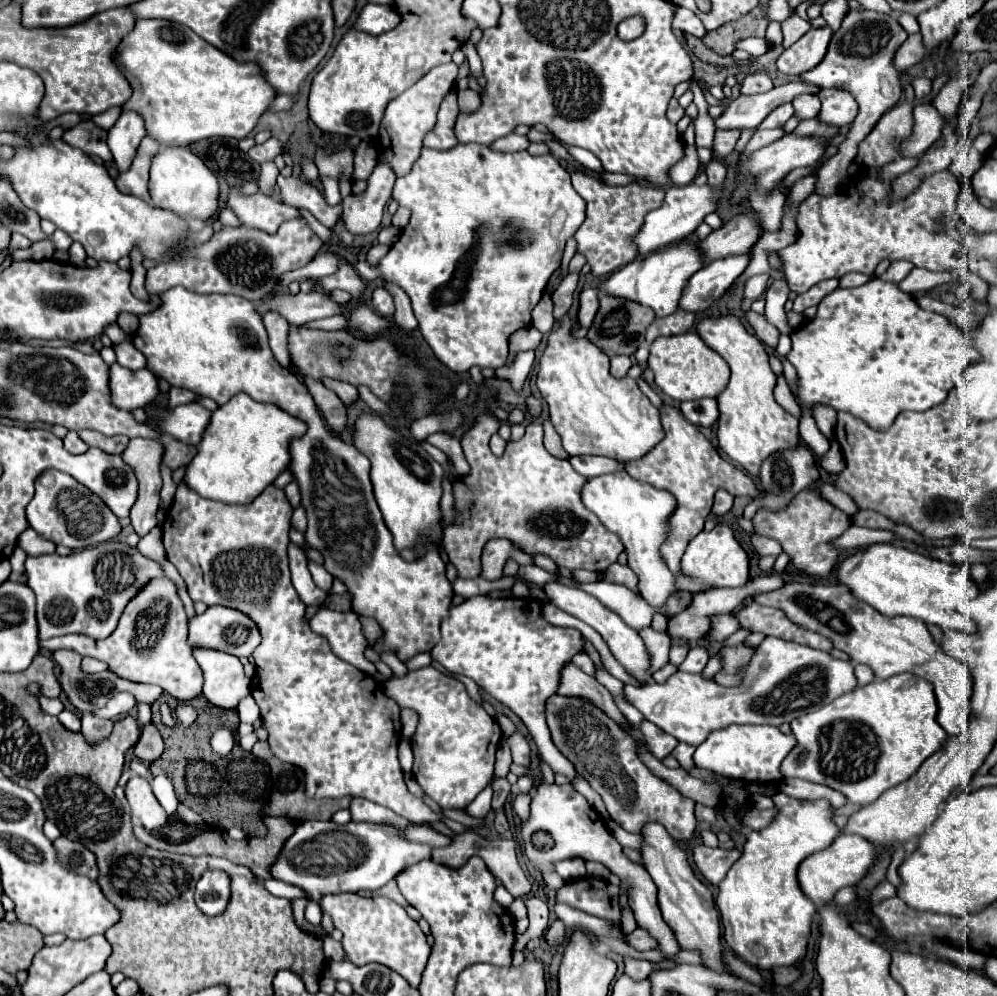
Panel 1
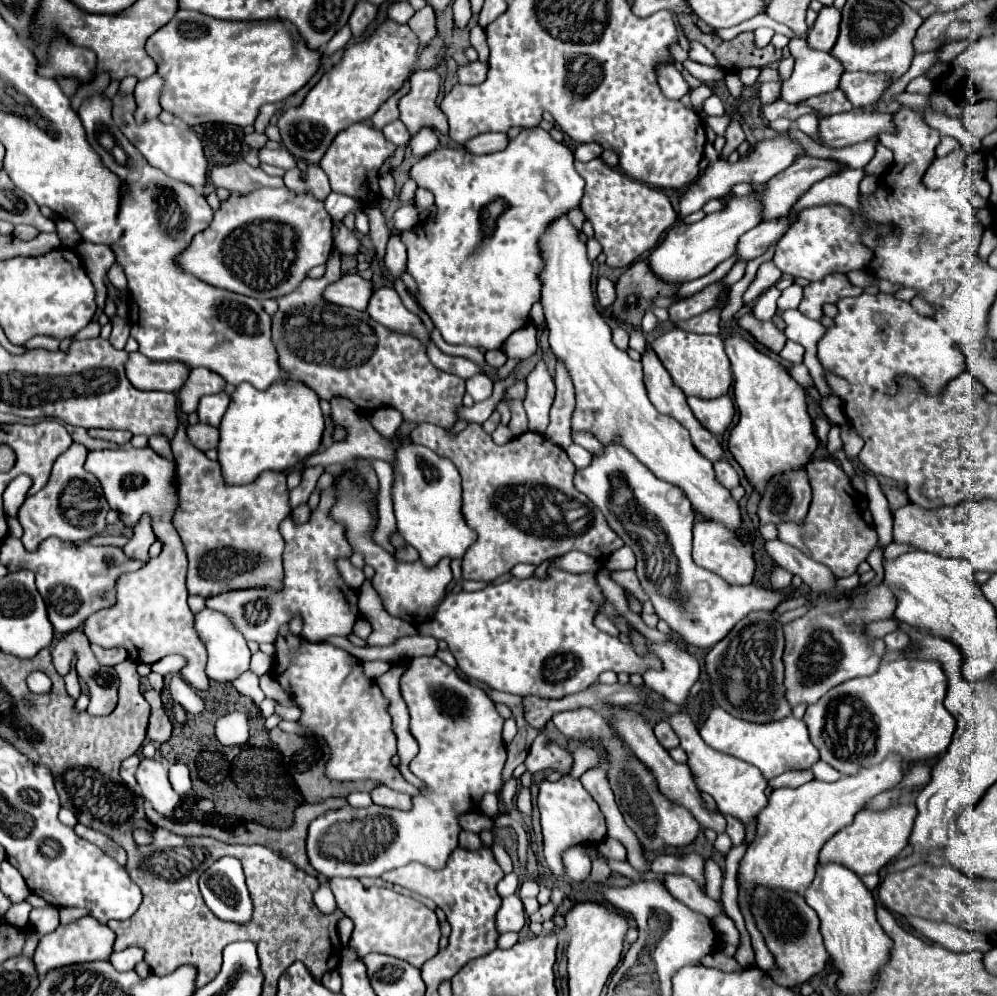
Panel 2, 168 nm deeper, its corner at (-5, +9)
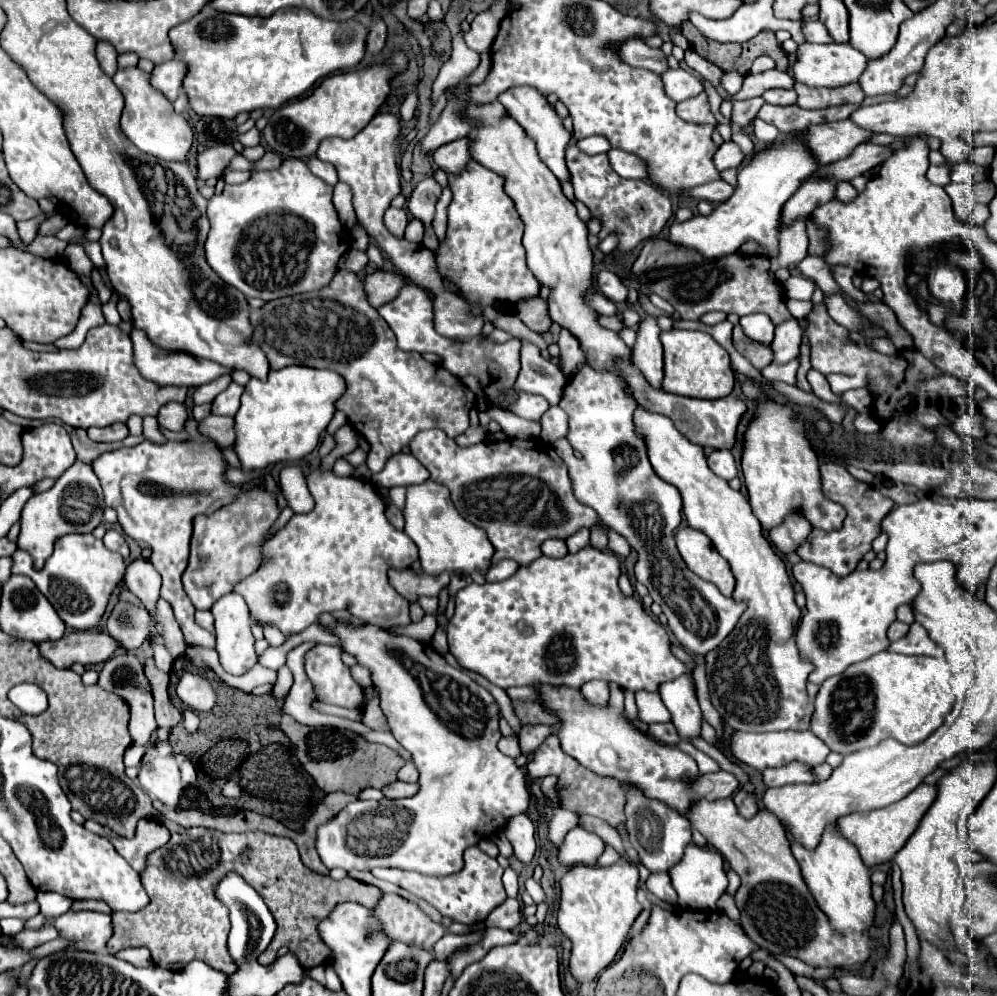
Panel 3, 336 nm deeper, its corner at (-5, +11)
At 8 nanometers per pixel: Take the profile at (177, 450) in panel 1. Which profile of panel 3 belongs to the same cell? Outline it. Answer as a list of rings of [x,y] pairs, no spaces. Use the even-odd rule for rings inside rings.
[[[208,416],[198,422],[198,432],[204,438],[214,440],[218,446],[232,446],[234,444],[234,420],[226,416]]]

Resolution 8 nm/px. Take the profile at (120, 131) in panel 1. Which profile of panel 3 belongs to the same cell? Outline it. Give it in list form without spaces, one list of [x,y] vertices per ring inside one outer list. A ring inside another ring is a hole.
[[[178,60],[158,64],[152,70],[150,84],[152,84],[154,90],[158,90],[170,102],[174,102],[176,96],[180,94],[180,90],[182,90],[182,74],[184,72],[186,72],[186,66],[182,66],[182,62],[178,62]]]

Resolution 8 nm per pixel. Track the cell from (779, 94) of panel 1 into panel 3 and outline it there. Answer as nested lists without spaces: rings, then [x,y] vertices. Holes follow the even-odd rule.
[[[804,42],[798,46],[794,62],[794,80],[812,86],[812,88],[836,88],[850,82],[856,82],[862,70],[866,68],[866,56],[854,50],[850,44],[810,44]]]

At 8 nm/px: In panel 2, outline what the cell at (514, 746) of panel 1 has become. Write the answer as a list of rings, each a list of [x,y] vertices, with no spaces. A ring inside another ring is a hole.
[[[538,734],[524,764],[526,764],[528,772],[532,772],[532,774],[542,772],[542,770],[554,770],[554,772],[566,776],[566,774],[570,774],[570,768],[574,766],[572,762],[574,762],[574,758],[572,758],[572,754],[568,754],[568,750],[564,750],[562,746],[552,742],[546,734]]]

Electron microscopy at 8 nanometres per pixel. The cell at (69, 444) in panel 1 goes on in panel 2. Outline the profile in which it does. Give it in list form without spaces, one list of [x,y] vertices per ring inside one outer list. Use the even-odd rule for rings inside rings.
[[[74,442],[70,446],[70,450],[64,452],[56,460],[50,482],[40,492],[28,496],[26,502],[20,506],[18,520],[24,528],[22,544],[26,550],[36,551],[38,542],[42,542],[50,536],[58,536],[68,542],[84,542],[104,530],[106,514],[108,514],[110,506],[104,500],[98,478],[84,470],[86,454],[88,454],[88,450],[82,444]],[[84,502],[88,502],[88,504],[84,504]]]

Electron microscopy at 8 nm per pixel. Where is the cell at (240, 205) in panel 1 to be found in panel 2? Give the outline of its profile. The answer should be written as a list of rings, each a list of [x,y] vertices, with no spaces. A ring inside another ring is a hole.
[[[244,160],[226,166],[212,166],[210,180],[214,182],[214,186],[226,188],[228,192],[236,190],[240,194],[250,194],[260,186],[274,186],[274,188],[284,186],[280,176],[268,176],[266,172],[246,164]]]

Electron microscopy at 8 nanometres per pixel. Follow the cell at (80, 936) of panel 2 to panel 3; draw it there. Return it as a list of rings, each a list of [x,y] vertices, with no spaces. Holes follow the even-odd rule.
[[[66,912],[54,922],[60,938],[68,940],[68,948],[86,952],[104,952],[106,942],[112,936],[110,914],[100,912]]]

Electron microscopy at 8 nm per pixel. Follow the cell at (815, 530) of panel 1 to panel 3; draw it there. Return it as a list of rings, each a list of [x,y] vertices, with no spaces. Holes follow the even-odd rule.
[[[826,462],[826,464],[820,466],[820,474],[822,474],[822,494],[828,500],[832,500],[832,502],[846,508],[846,520],[844,520],[842,528],[834,530],[834,532],[812,528],[808,538],[796,548],[796,554],[802,560],[808,560],[808,562],[830,568],[836,576],[848,576],[856,570],[862,556],[872,550],[872,540],[880,534],[880,522],[892,510],[894,504],[888,498],[884,498],[876,490],[874,484],[866,484],[866,482],[856,480],[840,464]]]

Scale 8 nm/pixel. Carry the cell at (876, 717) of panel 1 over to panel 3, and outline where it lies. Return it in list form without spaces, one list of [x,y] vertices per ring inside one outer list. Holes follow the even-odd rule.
[[[880,652],[858,666],[850,666],[846,674],[828,678],[820,686],[820,692],[814,698],[814,714],[810,720],[810,730],[832,752],[838,752],[842,756],[864,748],[872,748],[886,738],[896,738],[902,744],[924,742],[934,730],[938,730],[944,724],[944,716],[952,710],[954,699],[949,680],[952,673],[960,673],[960,667],[951,666],[946,660],[938,660],[930,656],[906,656],[896,652]]]

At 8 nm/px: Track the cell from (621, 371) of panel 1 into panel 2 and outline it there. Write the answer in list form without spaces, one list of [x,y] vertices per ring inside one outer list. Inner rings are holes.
[[[614,326],[612,330],[612,336],[614,336],[614,344],[622,350],[628,350],[628,330],[622,328],[622,326]]]

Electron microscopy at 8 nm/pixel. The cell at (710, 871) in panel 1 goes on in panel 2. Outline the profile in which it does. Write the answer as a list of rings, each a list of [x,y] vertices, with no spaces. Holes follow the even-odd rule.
[[[726,816],[726,820],[728,820],[726,832],[728,832],[728,836],[732,838],[732,844],[734,844],[734,846],[742,844],[742,840],[744,840],[744,828],[746,828],[746,826],[744,826],[740,820],[734,820],[734,816]]]

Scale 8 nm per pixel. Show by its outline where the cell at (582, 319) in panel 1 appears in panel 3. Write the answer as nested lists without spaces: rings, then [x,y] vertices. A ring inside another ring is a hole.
[[[604,270],[604,272],[600,272],[598,276],[596,276],[596,286],[598,286],[598,290],[606,296],[606,298],[610,298],[612,302],[616,302],[616,304],[620,304],[620,302],[624,302],[626,298],[628,298],[628,288],[622,284],[622,280],[614,274],[614,272],[610,272],[610,270]]]

